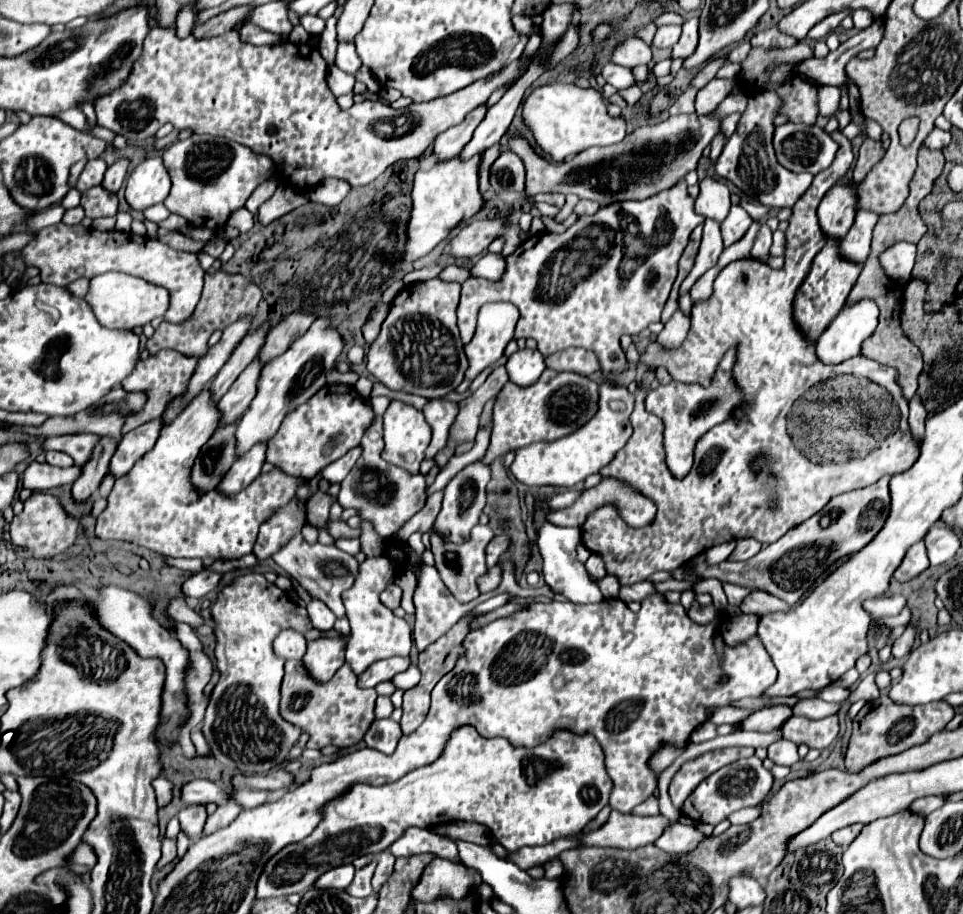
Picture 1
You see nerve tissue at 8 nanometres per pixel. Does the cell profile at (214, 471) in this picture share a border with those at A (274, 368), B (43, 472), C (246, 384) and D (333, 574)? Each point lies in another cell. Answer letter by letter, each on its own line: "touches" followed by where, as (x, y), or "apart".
A: touches (234, 439)
B: apart
C: touches (227, 424)
D: apart

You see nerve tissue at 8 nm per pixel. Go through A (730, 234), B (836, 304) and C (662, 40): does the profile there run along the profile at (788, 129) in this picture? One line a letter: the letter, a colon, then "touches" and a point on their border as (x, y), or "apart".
A: apart
B: apart
C: apart

